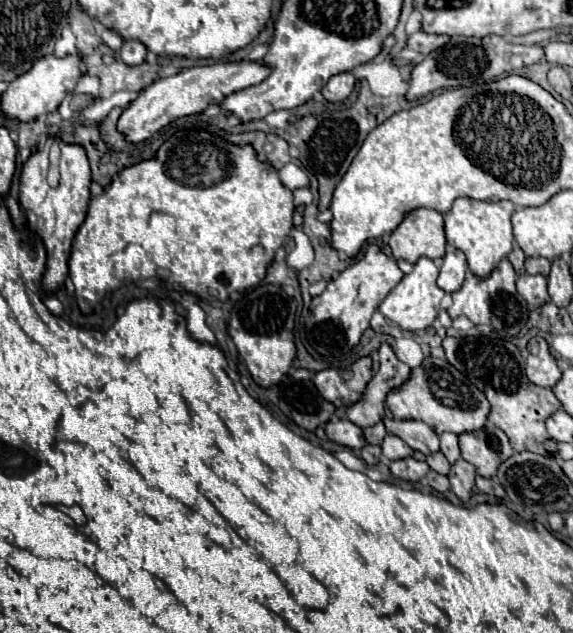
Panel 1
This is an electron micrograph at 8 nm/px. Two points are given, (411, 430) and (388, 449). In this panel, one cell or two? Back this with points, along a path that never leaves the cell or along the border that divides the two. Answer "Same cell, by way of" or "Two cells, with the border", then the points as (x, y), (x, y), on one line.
Two cells, with the border (387, 434), (392, 434), (396, 437), (399, 437), (400, 439), (403, 439), (404, 443), (406, 443), (406, 445), (409, 445), (414, 451)

